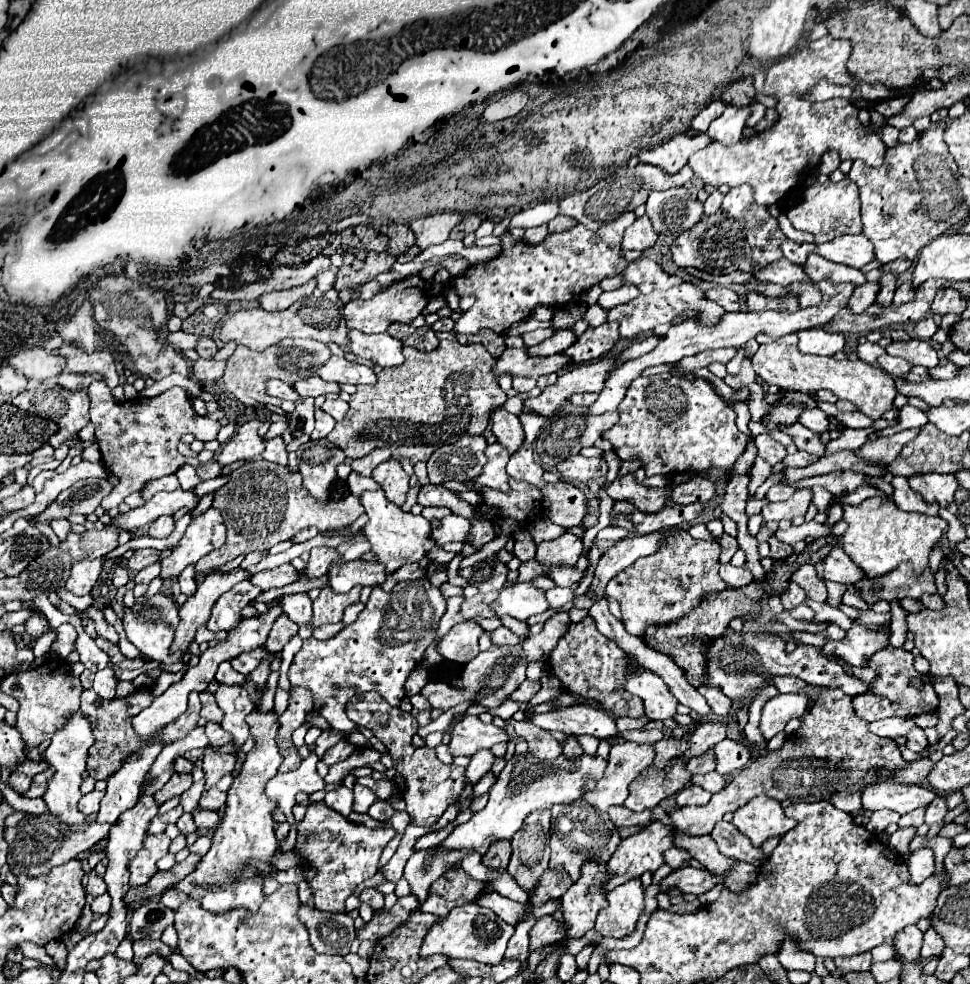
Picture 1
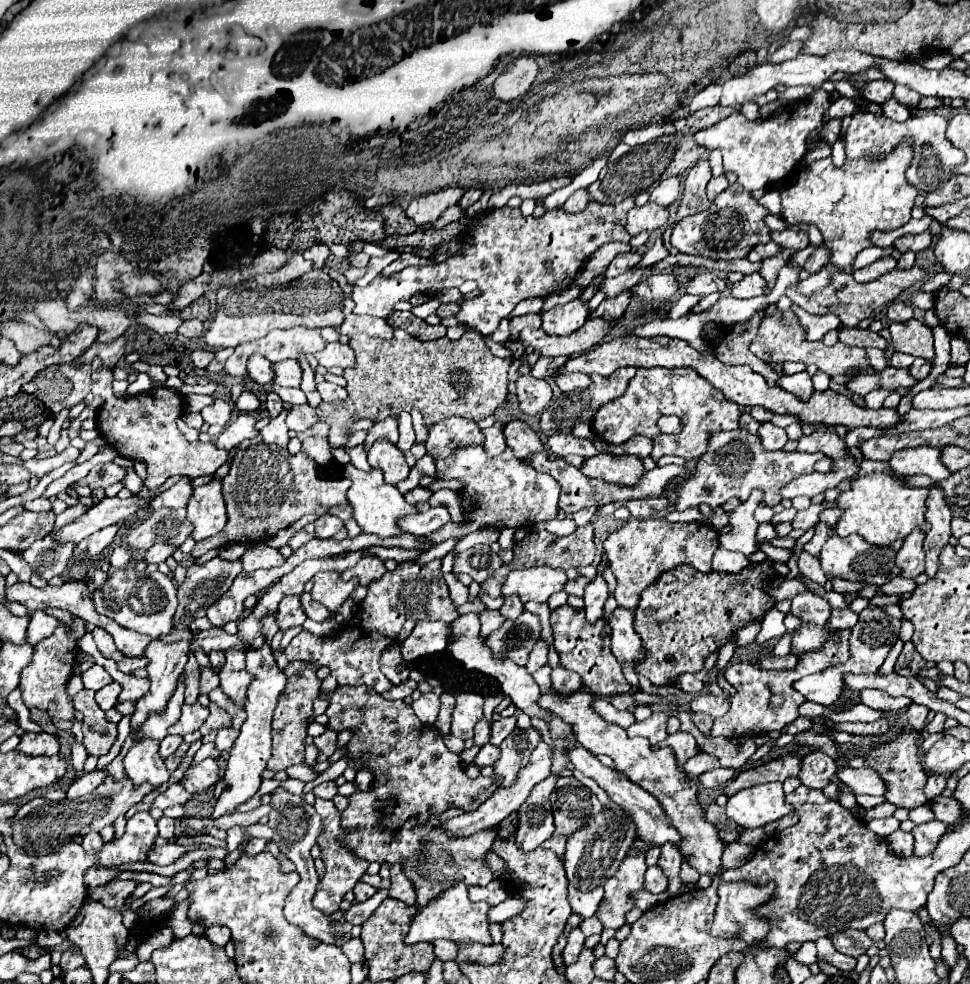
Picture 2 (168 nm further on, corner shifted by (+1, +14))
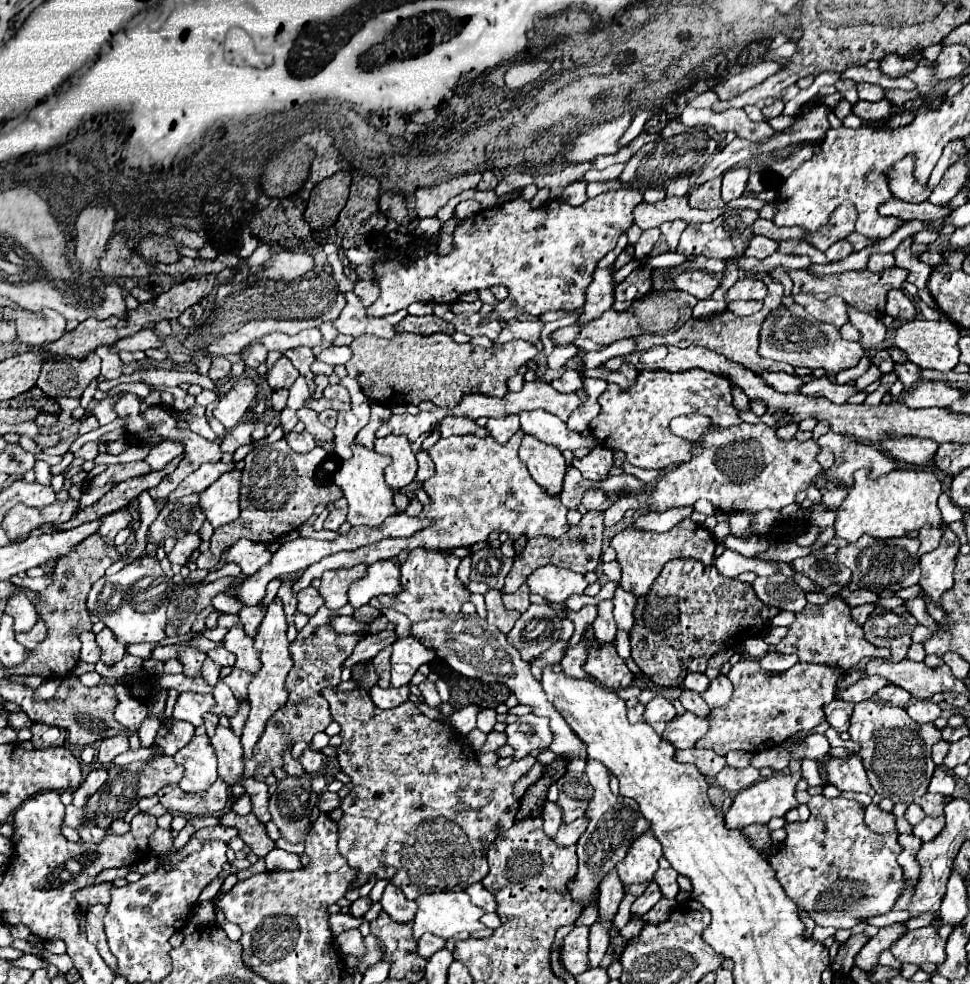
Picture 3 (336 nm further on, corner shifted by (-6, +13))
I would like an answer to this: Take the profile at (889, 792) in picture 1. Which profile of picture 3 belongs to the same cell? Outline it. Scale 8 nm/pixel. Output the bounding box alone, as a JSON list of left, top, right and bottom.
[823,753,875,795]

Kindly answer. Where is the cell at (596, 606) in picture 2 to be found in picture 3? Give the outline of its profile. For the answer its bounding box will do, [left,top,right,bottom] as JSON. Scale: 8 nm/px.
[593,601,615,643]

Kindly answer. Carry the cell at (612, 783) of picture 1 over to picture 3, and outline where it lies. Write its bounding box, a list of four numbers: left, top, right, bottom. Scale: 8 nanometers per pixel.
[645,695,677,725]

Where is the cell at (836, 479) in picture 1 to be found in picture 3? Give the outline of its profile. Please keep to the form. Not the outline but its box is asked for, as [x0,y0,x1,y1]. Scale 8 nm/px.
[647,413,821,515]

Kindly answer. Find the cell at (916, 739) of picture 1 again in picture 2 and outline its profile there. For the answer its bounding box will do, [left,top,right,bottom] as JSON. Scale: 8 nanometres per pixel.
[906,704,930,732]

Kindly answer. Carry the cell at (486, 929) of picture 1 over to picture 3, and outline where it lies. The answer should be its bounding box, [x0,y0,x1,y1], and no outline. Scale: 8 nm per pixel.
[413,891,485,939]

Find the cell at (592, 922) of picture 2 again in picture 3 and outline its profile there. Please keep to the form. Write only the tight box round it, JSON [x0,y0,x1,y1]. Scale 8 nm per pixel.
[597,869,623,919]

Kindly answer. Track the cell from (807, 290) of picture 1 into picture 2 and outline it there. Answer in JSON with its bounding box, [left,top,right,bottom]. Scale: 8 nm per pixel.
[804,248,828,274]

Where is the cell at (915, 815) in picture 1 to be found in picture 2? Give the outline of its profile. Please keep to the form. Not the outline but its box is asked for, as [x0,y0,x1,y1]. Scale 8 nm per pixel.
[866,732,928,810]

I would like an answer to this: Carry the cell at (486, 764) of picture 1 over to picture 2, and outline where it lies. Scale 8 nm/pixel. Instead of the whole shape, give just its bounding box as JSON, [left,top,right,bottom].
[474,720,490,746]

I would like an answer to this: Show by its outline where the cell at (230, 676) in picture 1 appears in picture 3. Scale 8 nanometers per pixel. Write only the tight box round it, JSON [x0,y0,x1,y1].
[207,645,235,667]

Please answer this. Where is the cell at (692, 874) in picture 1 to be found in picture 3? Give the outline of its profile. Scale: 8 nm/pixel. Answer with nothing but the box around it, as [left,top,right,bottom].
[631,881,661,917]

